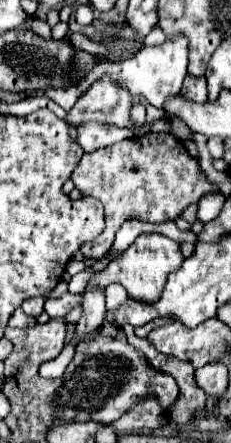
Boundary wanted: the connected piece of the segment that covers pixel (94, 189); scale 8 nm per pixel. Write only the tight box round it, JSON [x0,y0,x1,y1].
[71,133,215,257]

